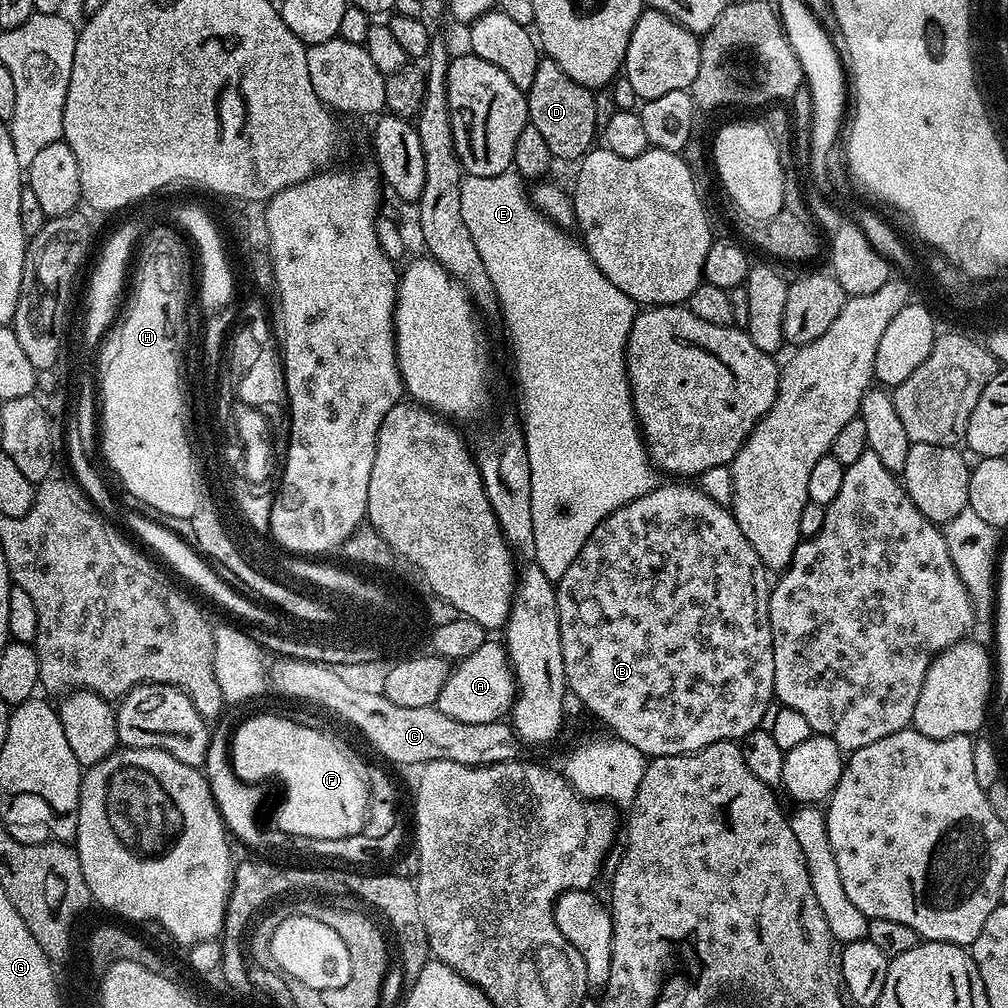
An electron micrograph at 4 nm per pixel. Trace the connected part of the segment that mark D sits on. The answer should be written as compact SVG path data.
M541 59L538 70L534 70L534 82L530 82L526 95L528 122L542 134L550 154L557 161L579 161L597 143L598 127L594 120L593 89L574 82L574 78L570 78L570 74L566 74L562 66L558 66L558 62Z

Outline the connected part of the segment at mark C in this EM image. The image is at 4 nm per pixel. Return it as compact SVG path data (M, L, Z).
M279 657L278 662L270 666L268 682L275 690L290 698L314 702L334 712L338 717L346 720L358 728L365 738L388 760L396 764L416 764L422 766L430 761L452 761L459 765L470 765L480 767L482 765L500 764L503 761L517 759L520 752L519 736L512 729L511 723L495 720L486 723L460 722L457 719L449 718L446 714L430 707L406 707L397 706L390 702L381 691L366 690L358 686L352 686L342 675L338 674L335 667L327 663L311 662L292 657Z

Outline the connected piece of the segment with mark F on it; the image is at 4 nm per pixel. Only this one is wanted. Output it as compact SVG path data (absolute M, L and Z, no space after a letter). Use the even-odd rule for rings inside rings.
M252 716L236 732L232 740L230 768L240 768L240 776L264 776L264 772L280 772L288 780L288 804L280 812L280 824L288 832L308 832L308 836L344 836L344 832L364 831L368 817L368 787L363 771L327 736L308 724L287 720L284 716Z

